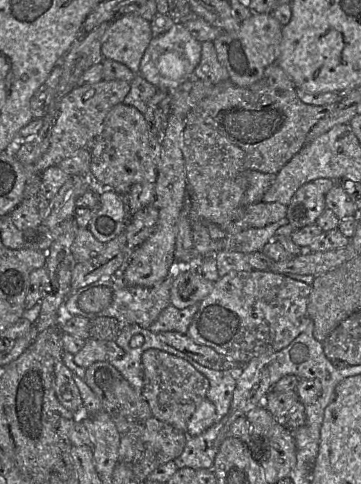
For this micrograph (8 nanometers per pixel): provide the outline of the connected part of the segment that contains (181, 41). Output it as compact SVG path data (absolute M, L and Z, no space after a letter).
M176 22L170 30L152 38L141 60L138 74L159 90L173 92L181 84L194 78L201 52L202 43L182 23Z

